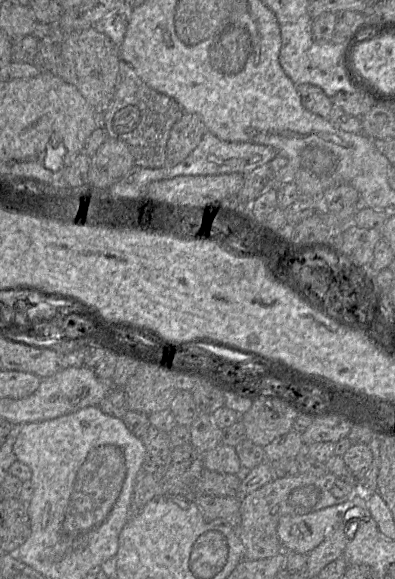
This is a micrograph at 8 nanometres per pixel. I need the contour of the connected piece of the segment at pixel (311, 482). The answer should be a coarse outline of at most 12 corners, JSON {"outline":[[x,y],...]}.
{"outline":[[331,472],[274,478],[241,495],[243,560],[283,551],[282,516],[350,500]]}

